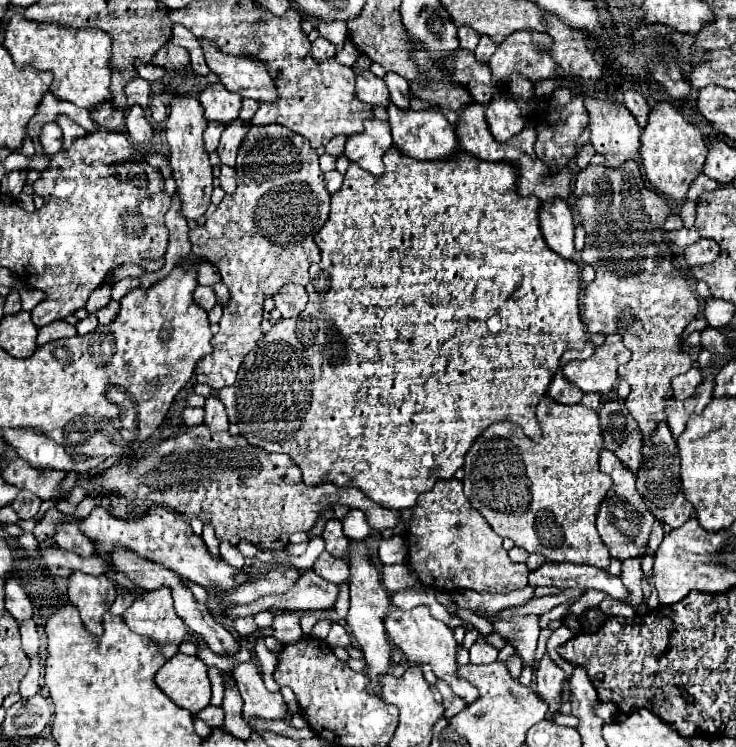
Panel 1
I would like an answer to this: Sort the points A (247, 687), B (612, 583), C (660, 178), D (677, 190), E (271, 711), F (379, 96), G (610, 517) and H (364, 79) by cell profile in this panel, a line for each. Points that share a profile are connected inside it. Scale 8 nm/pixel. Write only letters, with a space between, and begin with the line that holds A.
A E
B
C D
F H
G

